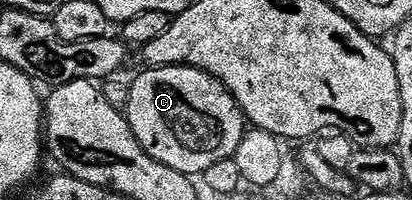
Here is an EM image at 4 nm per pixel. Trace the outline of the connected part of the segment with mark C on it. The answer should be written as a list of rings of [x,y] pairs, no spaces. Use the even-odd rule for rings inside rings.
[[[168,65],[162,69],[149,67],[144,71],[146,73],[136,74],[133,77],[131,99],[129,100],[128,107],[123,112],[129,119],[129,126],[135,135],[135,139],[143,147],[143,151],[147,151],[147,155],[151,155],[151,159],[171,167],[171,171],[179,171],[180,173],[188,173],[190,175],[202,175],[219,160],[227,160],[236,154],[239,143],[247,131],[247,122],[245,114],[241,112],[241,108],[235,103],[231,91],[227,87],[223,87],[223,83],[219,79],[215,79],[210,73],[205,73],[202,69],[193,69],[189,65]]]

